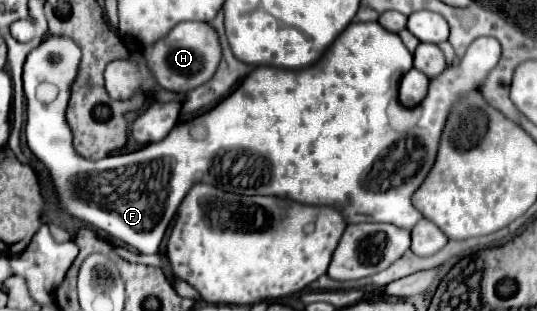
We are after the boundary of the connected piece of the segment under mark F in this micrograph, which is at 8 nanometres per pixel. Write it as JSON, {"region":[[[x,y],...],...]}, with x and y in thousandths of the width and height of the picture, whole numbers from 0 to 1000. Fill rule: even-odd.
{"region":[[[654,74],[628,119],[628,132],[613,151],[613,164],[598,183],[598,196],[590,196],[587,209],[579,209],[572,222],[561,222],[561,228],[531,228],[531,222],[516,222],[516,215],[479,215],[479,228],[471,228],[471,241],[464,254],[456,254],[404,344],[397,344],[382,370],[371,370],[371,376],[363,376],[363,383],[356,383],[348,395],[330,402],[300,460],[281,460],[281,466],[274,466],[274,473],[266,473],[259,486],[248,486],[248,492],[199,498],[199,505],[192,505],[184,518],[166,518],[166,511],[155,511],[151,498],[143,498],[143,486],[136,479],[136,434],[132,434],[132,415],[128,415],[125,383],[121,383],[121,350],[125,350],[125,325],[128,325],[128,280],[132,280],[132,267],[136,267],[136,254],[143,241],[147,183],[151,183],[147,151],[125,119],[88,119],[73,151],[65,151],[50,177],[50,196],[47,196],[47,215],[43,215],[43,273],[47,273],[47,318],[50,318],[50,402],[47,402],[50,466],[61,486],[61,498],[88,537],[88,550],[95,563],[95,582],[99,582],[99,601],[102,601],[102,621],[106,621],[110,672],[117,685],[125,685],[132,698],[143,698],[147,711],[162,717],[166,730],[173,730],[181,743],[196,743],[210,768],[222,768],[222,775],[236,781],[240,794],[255,801],[259,814],[289,820],[289,814],[296,814],[300,775],[307,762],[307,743],[311,743],[322,691],[330,685],[341,633],[352,621],[352,608],[363,588],[400,595],[400,601],[408,601],[415,614],[449,621],[449,627],[516,627],[516,633],[534,633],[534,640],[546,640],[546,646],[557,646],[557,653],[568,653],[568,659],[624,659],[635,678],[635,691],[642,698],[642,711],[652,717],[646,723],[665,723],[654,717],[687,711],[687,717],[728,717],[728,723],[739,723],[739,730],[750,730],[750,736],[769,736],[769,723],[777,723],[777,711],[784,711],[788,691],[769,666],[765,640],[769,640],[769,621],[784,601],[784,588],[799,563],[803,537],[810,531],[814,479],[818,479],[818,453],[821,453],[821,428],[829,415],[829,389],[832,389],[836,350],[844,350],[847,325],[855,325],[858,312],[873,305],[873,293],[885,293],[885,286],[896,280],[896,260],[903,260],[903,248],[914,235],[914,222],[926,215],[926,203],[933,190],[933,145],[918,119],[892,119],[892,125],[885,125],[873,145],[866,183],[855,190],[855,203],[832,209],[829,228],[818,248],[803,254],[799,299],[788,318],[788,331],[760,347],[741,325],[741,289],[750,241],[769,215],[769,174],[750,145],[750,132],[747,132],[747,119],[739,106],[724,106],[706,74]]]}

